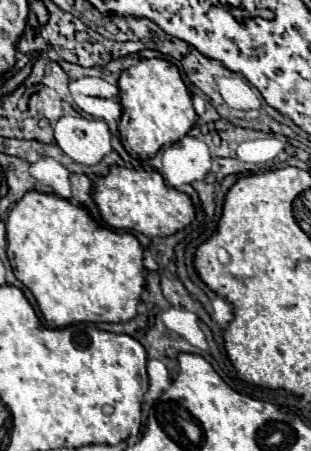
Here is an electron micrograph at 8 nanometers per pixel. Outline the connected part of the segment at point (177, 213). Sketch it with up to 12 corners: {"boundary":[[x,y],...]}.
{"boundary":[[111,166],[93,198],[115,230],[165,238],[195,220],[157,170]]}

